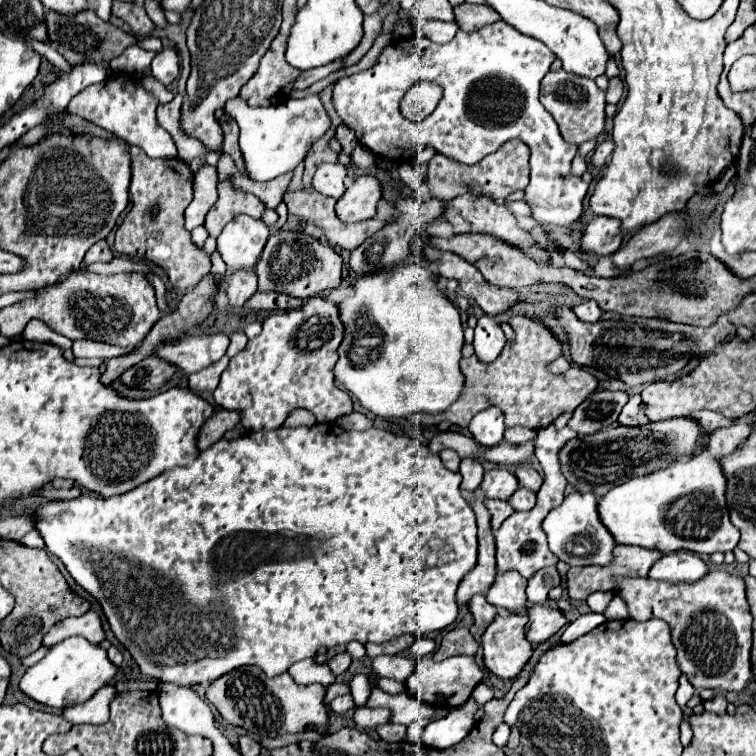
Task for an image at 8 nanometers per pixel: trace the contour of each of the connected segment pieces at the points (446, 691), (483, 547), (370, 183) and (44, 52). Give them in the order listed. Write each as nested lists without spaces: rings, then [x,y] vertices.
[[[430,656],[418,660],[412,676],[408,678],[408,690],[422,702],[428,702],[432,706],[442,706],[442,708],[454,708],[460,706],[468,700],[472,694],[474,686],[482,682],[482,668],[476,664],[472,656],[450,656],[442,662],[434,662]]]
[[[472,502],[472,508],[478,520],[478,562],[476,568],[468,572],[458,586],[458,606],[466,606],[468,600],[476,594],[486,594],[488,586],[492,586],[496,580],[496,542],[492,540],[490,512],[482,502]]]
[[[374,176],[356,178],[336,204],[336,214],[342,222],[360,222],[374,218],[376,204],[382,198],[382,184]]]
[[[32,42],[32,46],[34,46],[34,50],[38,50],[40,52],[40,56],[44,56],[44,58],[48,58],[58,70],[62,70],[62,72],[70,72],[72,70],[72,66],[50,46],[50,44],[44,44],[44,42]]]

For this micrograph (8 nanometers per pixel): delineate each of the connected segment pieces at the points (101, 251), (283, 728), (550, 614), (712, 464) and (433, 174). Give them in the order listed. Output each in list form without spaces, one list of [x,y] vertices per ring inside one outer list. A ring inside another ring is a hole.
[[[100,240],[100,242],[96,242],[96,244],[86,252],[84,262],[86,262],[86,264],[92,264],[92,262],[110,262],[112,258],[114,258],[114,254],[112,254],[112,250],[108,248],[106,240]]]
[[[244,666],[216,678],[208,686],[206,698],[218,708],[226,722],[244,726],[258,736],[280,736],[286,732],[302,732],[304,728],[324,732],[324,726],[328,724],[328,710],[322,702],[324,692],[322,684],[296,684],[288,672],[268,678],[260,668]]]
[[[536,604],[528,608],[528,624],[526,624],[526,638],[532,646],[538,646],[552,638],[564,624],[566,618],[560,610],[550,608],[548,604]]]
[[[750,420],[712,432],[712,440],[700,454],[672,462],[664,470],[632,478],[600,498],[600,518],[618,544],[654,548],[664,554],[692,550],[698,554],[734,550],[740,532],[734,528],[726,508],[726,476],[720,460],[728,456],[748,434]]]
[[[508,140],[496,152],[492,152],[484,160],[480,160],[480,164],[474,166],[456,164],[446,156],[434,156],[428,162],[428,188],[434,198],[442,198],[442,200],[452,200],[464,192],[472,192],[472,194],[488,194],[490,198],[500,202],[508,198],[512,192],[524,190],[528,186],[528,172],[530,172],[528,156],[530,150],[520,140]]]

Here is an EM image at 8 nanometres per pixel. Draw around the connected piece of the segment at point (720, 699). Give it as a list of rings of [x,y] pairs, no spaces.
[[[718,694],[712,700],[704,702],[704,708],[708,712],[714,712],[714,714],[726,714],[726,706],[728,706],[728,702],[726,702],[726,698],[722,694]]]

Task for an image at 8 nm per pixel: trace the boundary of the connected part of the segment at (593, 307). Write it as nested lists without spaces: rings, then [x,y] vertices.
[[[584,300],[582,304],[574,306],[574,314],[582,320],[582,322],[598,322],[602,316],[600,306],[594,300]]]

